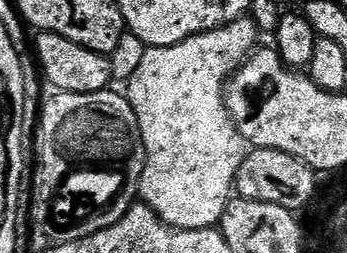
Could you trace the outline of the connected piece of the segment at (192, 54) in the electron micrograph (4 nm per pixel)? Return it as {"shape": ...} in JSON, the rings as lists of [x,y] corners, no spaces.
{"shape":[[[245,16],[217,30],[190,36],[173,46],[149,46],[142,64],[126,80],[126,97],[138,120],[148,158],[140,181],[139,201],[149,206],[175,230],[210,230],[219,223],[226,204],[233,197],[236,173],[246,153],[244,137],[228,115],[224,91],[228,79],[239,70],[248,55],[257,49],[256,26]]]}

